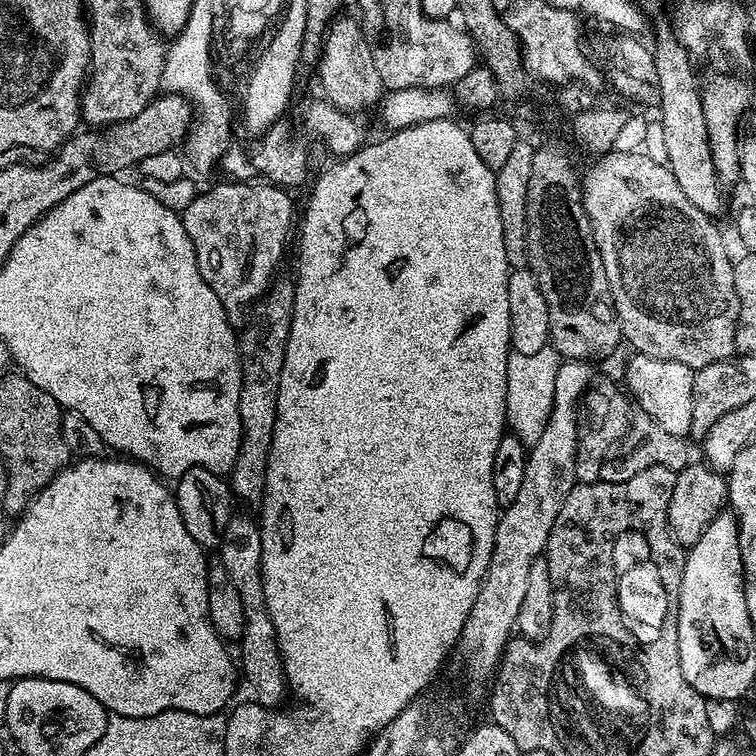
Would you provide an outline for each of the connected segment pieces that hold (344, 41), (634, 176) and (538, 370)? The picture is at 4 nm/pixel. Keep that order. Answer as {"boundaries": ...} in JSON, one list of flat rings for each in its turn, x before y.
{"boundaries":[[[337,15,330,25,330,35,326,47,318,61,320,68,320,84,324,87,323,99,344,112,360,114,363,108,379,105,386,89,378,74,378,66,374,66,372,48,368,45,368,37,357,17]],[[609,150,595,157,596,161,582,176,582,195,584,209,594,234,594,242,598,246,598,254,602,254,602,266,606,270,606,278,610,282,612,301,616,307,616,316,620,320,620,330,625,341,633,344,635,351,654,359,666,359,680,362,693,370,702,366,710,366,719,360,731,360,736,352,736,323,738,322,738,294,734,290,733,257,728,257,728,248,724,245,724,236,716,229,717,221,713,217,702,214,686,194,682,194,682,186,678,186,678,178,667,164,651,161,643,151,618,152]],[[549,346,535,354,518,354,509,351,507,358,507,427,525,447,535,445,549,421,553,409,554,385,562,363,559,352]]]}

